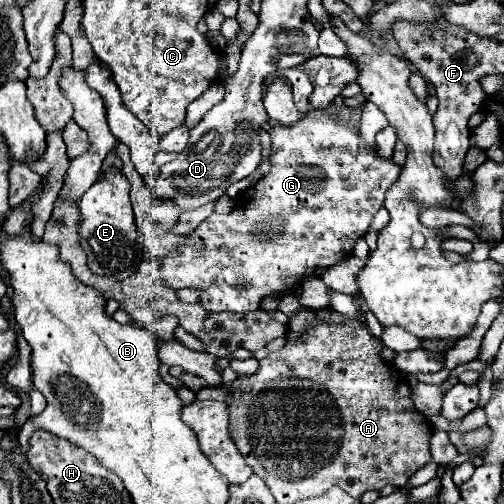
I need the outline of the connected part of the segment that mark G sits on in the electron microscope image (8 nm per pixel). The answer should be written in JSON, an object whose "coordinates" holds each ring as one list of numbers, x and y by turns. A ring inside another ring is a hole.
{"coordinates":[[328,114,320,116,320,118,304,118,304,120,298,120,294,128,282,128,282,126,274,126,270,130,270,136,272,136,272,152,270,152,270,172,266,172,252,188,248,188,244,194,238,196,236,200,236,206,229,214,210,214,208,218,204,218,200,222,200,226,188,234,186,242,182,246,178,246,176,250,172,250,162,262,160,262,160,280,164,286,172,288,172,290,180,290,180,288,196,288,200,290,200,304,204,310,208,312,234,312,234,314,246,314,246,312,254,312,260,308,260,302,266,298,266,296,274,296,274,298,282,298,282,296,290,296,294,294,294,286,300,284,300,282,306,282,310,278,322,278,324,270,328,270,330,266,338,264,340,260,348,258,354,250,354,244,356,240,368,230,370,222,372,222,372,216,378,212,378,208,382,208,384,204,384,194,386,190,396,182,396,178,400,176,400,166,394,164,392,160,384,160,384,158,378,158,376,152,370,152,370,148,366,148,362,144,362,138,360,138,360,132,350,124,350,122,342,122,342,120,334,120,330,118],[272,220,274,220,274,236,258,236,258,228,260,224,266,224,266,226,272,226]]}

